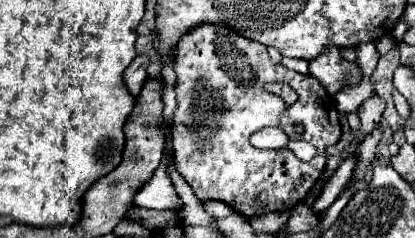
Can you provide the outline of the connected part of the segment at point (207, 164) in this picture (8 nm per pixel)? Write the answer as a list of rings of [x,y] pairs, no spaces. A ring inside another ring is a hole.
[[[201,23],[189,29],[177,43],[175,55],[175,73],[177,73],[177,109],[171,123],[173,133],[173,153],[175,145],[187,145],[183,157],[177,165],[177,171],[187,179],[193,193],[199,199],[217,199],[231,205],[237,213],[247,217],[259,217],[269,211],[281,211],[297,205],[307,197],[315,181],[321,177],[325,167],[325,149],[341,139],[339,113],[333,97],[313,79],[313,75],[301,75],[283,65],[275,65],[263,43],[245,39],[229,27]],[[265,83],[287,83],[295,89],[299,99],[293,105],[287,105],[281,97],[265,91]],[[301,125],[305,131],[295,133],[295,127]],[[265,127],[281,127],[291,141],[311,141],[317,147],[317,155],[311,161],[299,161],[291,149],[257,149],[251,145],[251,135]]]

